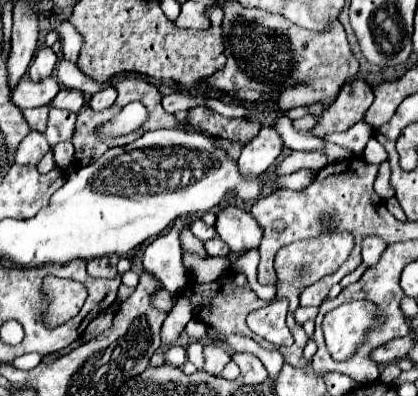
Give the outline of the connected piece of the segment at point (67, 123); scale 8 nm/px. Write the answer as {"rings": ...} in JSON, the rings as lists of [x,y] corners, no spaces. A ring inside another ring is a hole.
{"rings":[[[50,105],[50,117],[48,117],[48,129],[46,129],[46,139],[52,145],[58,141],[70,141],[76,131],[76,117],[70,115],[70,111],[64,109],[54,109]]]}

